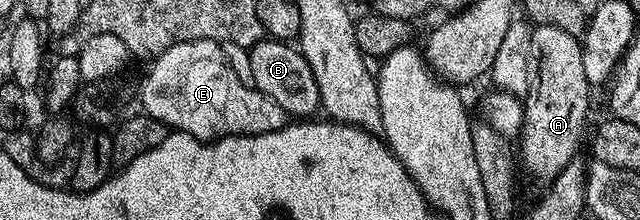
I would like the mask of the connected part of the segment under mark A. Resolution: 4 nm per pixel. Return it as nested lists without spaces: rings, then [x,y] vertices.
[[[536,26],[530,36],[530,89],[524,105],[524,128],[518,139],[518,158],[523,169],[525,166],[544,184],[551,183],[579,155],[576,153],[584,138],[584,125],[588,122],[588,91],[590,85],[583,64],[581,39],[570,32],[562,32],[562,28]]]

